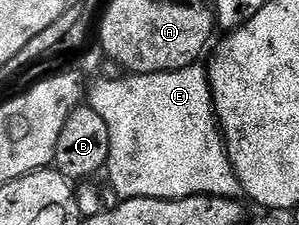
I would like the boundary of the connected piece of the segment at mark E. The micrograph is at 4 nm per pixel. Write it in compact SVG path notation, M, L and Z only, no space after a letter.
M194 65L191 67L184 67L183 69L179 69L178 71L160 71L159 73L151 73L150 75L134 75L132 73L126 74L123 77L116 78L106 78L101 77L97 84L90 86L87 91L87 103L88 106L93 107L95 109L95 113L99 113L99 117L103 117L103 121L107 121L107 133L109 134L109 161L107 164L107 176L109 175L109 183L113 186L113 191L120 197L122 200L127 199L186 199L187 197L191 197L192 195L215 195L217 197L227 197L228 199L237 199L238 196L242 194L241 182L239 181L239 177L235 173L235 169L233 168L233 162L229 159L229 151L225 148L225 137L221 134L221 125L217 122L217 110L215 109L215 105L213 104L213 90L211 89L211 85L209 84L209 73L208 70L204 66Z

